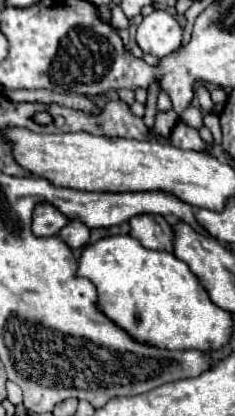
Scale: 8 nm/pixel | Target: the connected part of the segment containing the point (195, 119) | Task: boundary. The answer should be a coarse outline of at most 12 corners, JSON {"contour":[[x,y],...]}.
{"contour":[[190,105],[179,115],[187,125],[199,130],[203,126],[200,108]]}

